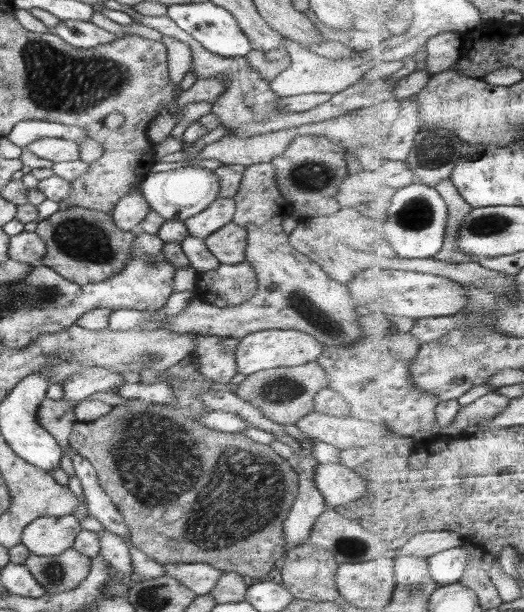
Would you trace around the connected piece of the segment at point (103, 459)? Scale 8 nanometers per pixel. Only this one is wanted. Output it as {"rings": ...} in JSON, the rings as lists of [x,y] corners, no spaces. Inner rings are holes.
{"rings":[[[192,353],[187,355],[181,362],[175,364],[171,368],[164,370],[163,372],[157,372],[150,368],[144,368],[139,372],[139,383],[154,383],[159,381],[165,381],[171,388],[176,400],[172,404],[153,404],[152,402],[145,402],[141,398],[132,398],[131,400],[125,400],[124,404],[119,406],[113,406],[113,409],[102,417],[93,421],[76,421],[73,425],[71,436],[69,437],[68,444],[71,445],[78,453],[79,456],[89,460],[90,464],[96,471],[99,485],[103,488],[103,491],[109,496],[109,499],[115,504],[117,510],[123,515],[125,520],[125,526],[127,526],[127,532],[129,532],[129,541],[134,546],[139,548],[141,552],[144,552],[148,558],[156,560],[159,564],[169,563],[203,563],[212,566],[213,568],[221,569],[223,572],[236,572],[245,577],[247,580],[253,580],[269,574],[275,567],[275,561],[279,560],[281,556],[284,556],[286,552],[286,541],[283,536],[283,523],[287,519],[290,508],[293,507],[293,502],[297,499],[298,494],[298,474],[294,468],[289,464],[289,461],[285,458],[281,458],[279,454],[275,453],[270,445],[261,444],[251,440],[248,436],[245,436],[242,432],[219,432],[212,428],[203,426],[198,418],[202,417],[205,413],[208,413],[210,408],[205,406],[200,401],[200,396],[206,392],[213,391],[209,388],[209,384],[212,380],[207,380],[198,371],[198,356],[194,356]],[[181,506],[181,516],[177,520],[173,520],[173,523],[165,521],[165,511]]]}

